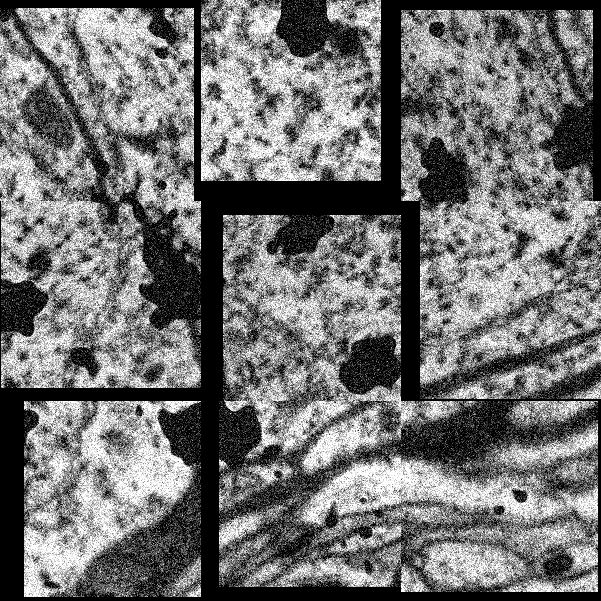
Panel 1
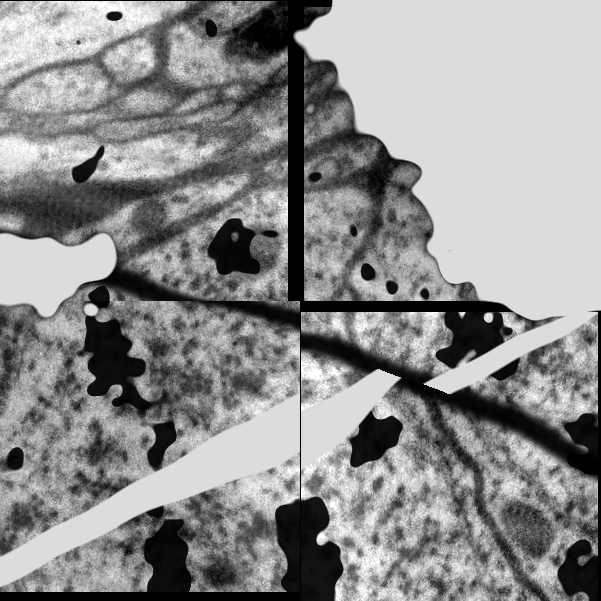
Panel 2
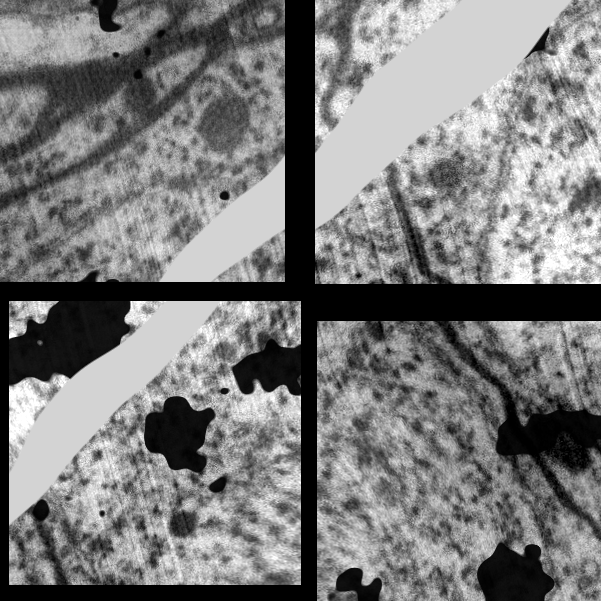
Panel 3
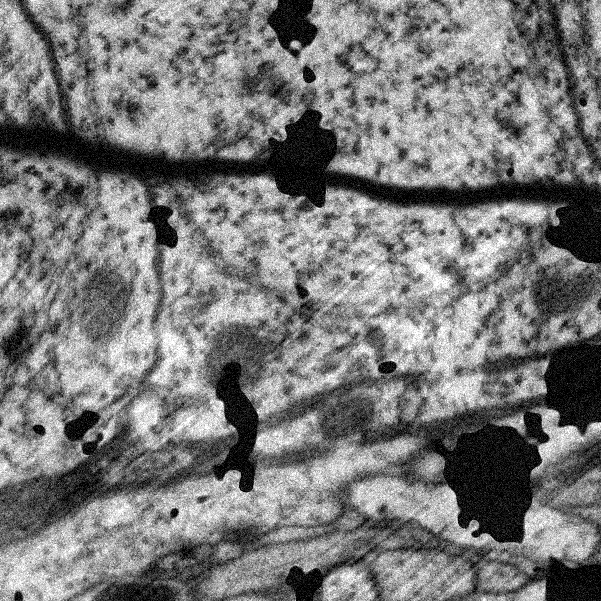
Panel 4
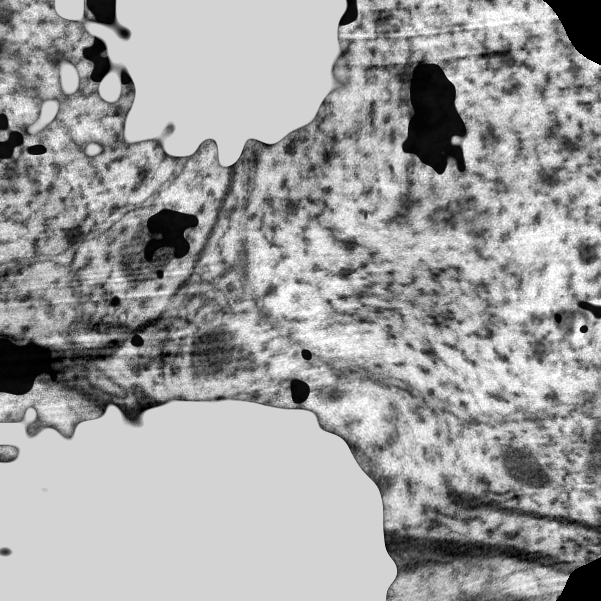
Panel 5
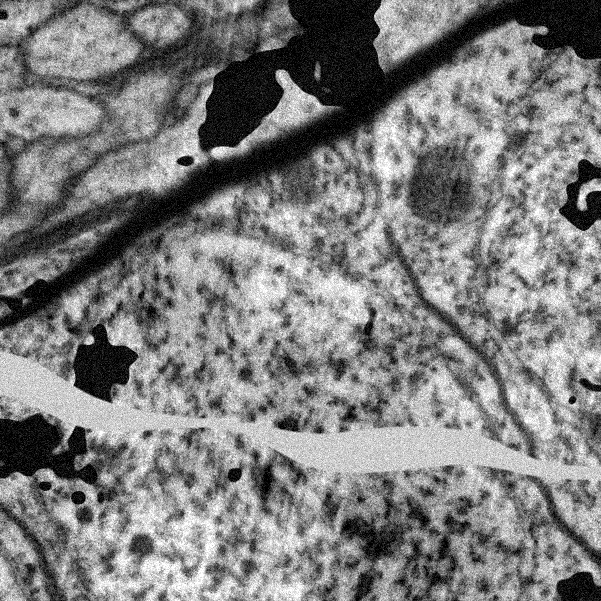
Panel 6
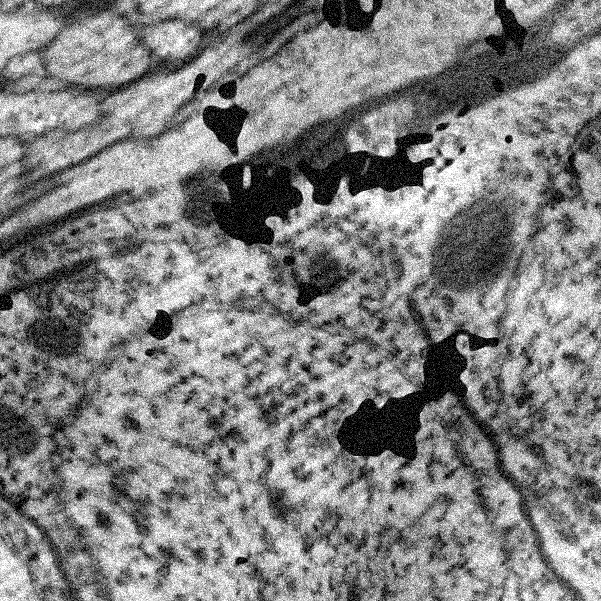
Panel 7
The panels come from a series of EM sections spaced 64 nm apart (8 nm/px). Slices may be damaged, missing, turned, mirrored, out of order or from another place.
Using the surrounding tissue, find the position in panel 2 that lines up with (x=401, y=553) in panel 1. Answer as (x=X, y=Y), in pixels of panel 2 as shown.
(x=139, y=94)

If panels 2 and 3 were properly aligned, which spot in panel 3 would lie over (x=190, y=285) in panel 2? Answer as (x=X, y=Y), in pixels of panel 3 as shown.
(x=182, y=158)

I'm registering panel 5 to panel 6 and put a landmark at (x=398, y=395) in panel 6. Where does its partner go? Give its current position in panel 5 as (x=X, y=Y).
(x=319, y=142)

